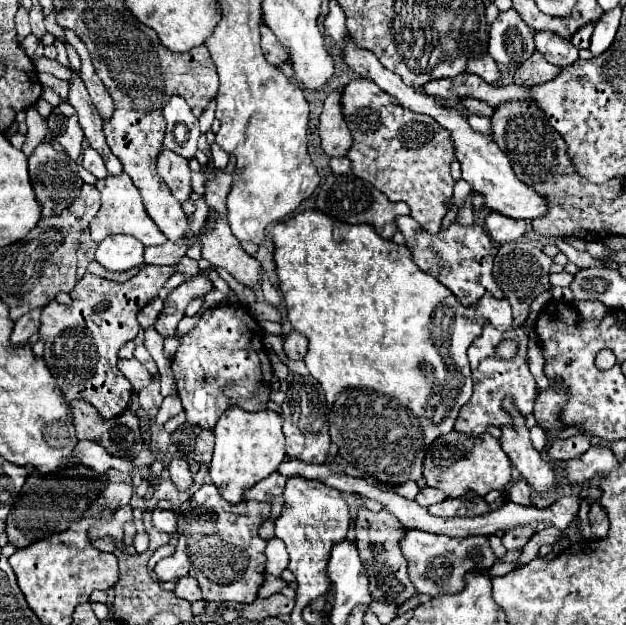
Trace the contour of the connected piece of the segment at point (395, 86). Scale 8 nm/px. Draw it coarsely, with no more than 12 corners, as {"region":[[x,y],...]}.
{"region":[[346,36],[348,66],[400,106],[450,132],[462,178],[508,218],[546,214],[546,200],[512,172],[466,116],[406,86]]}

